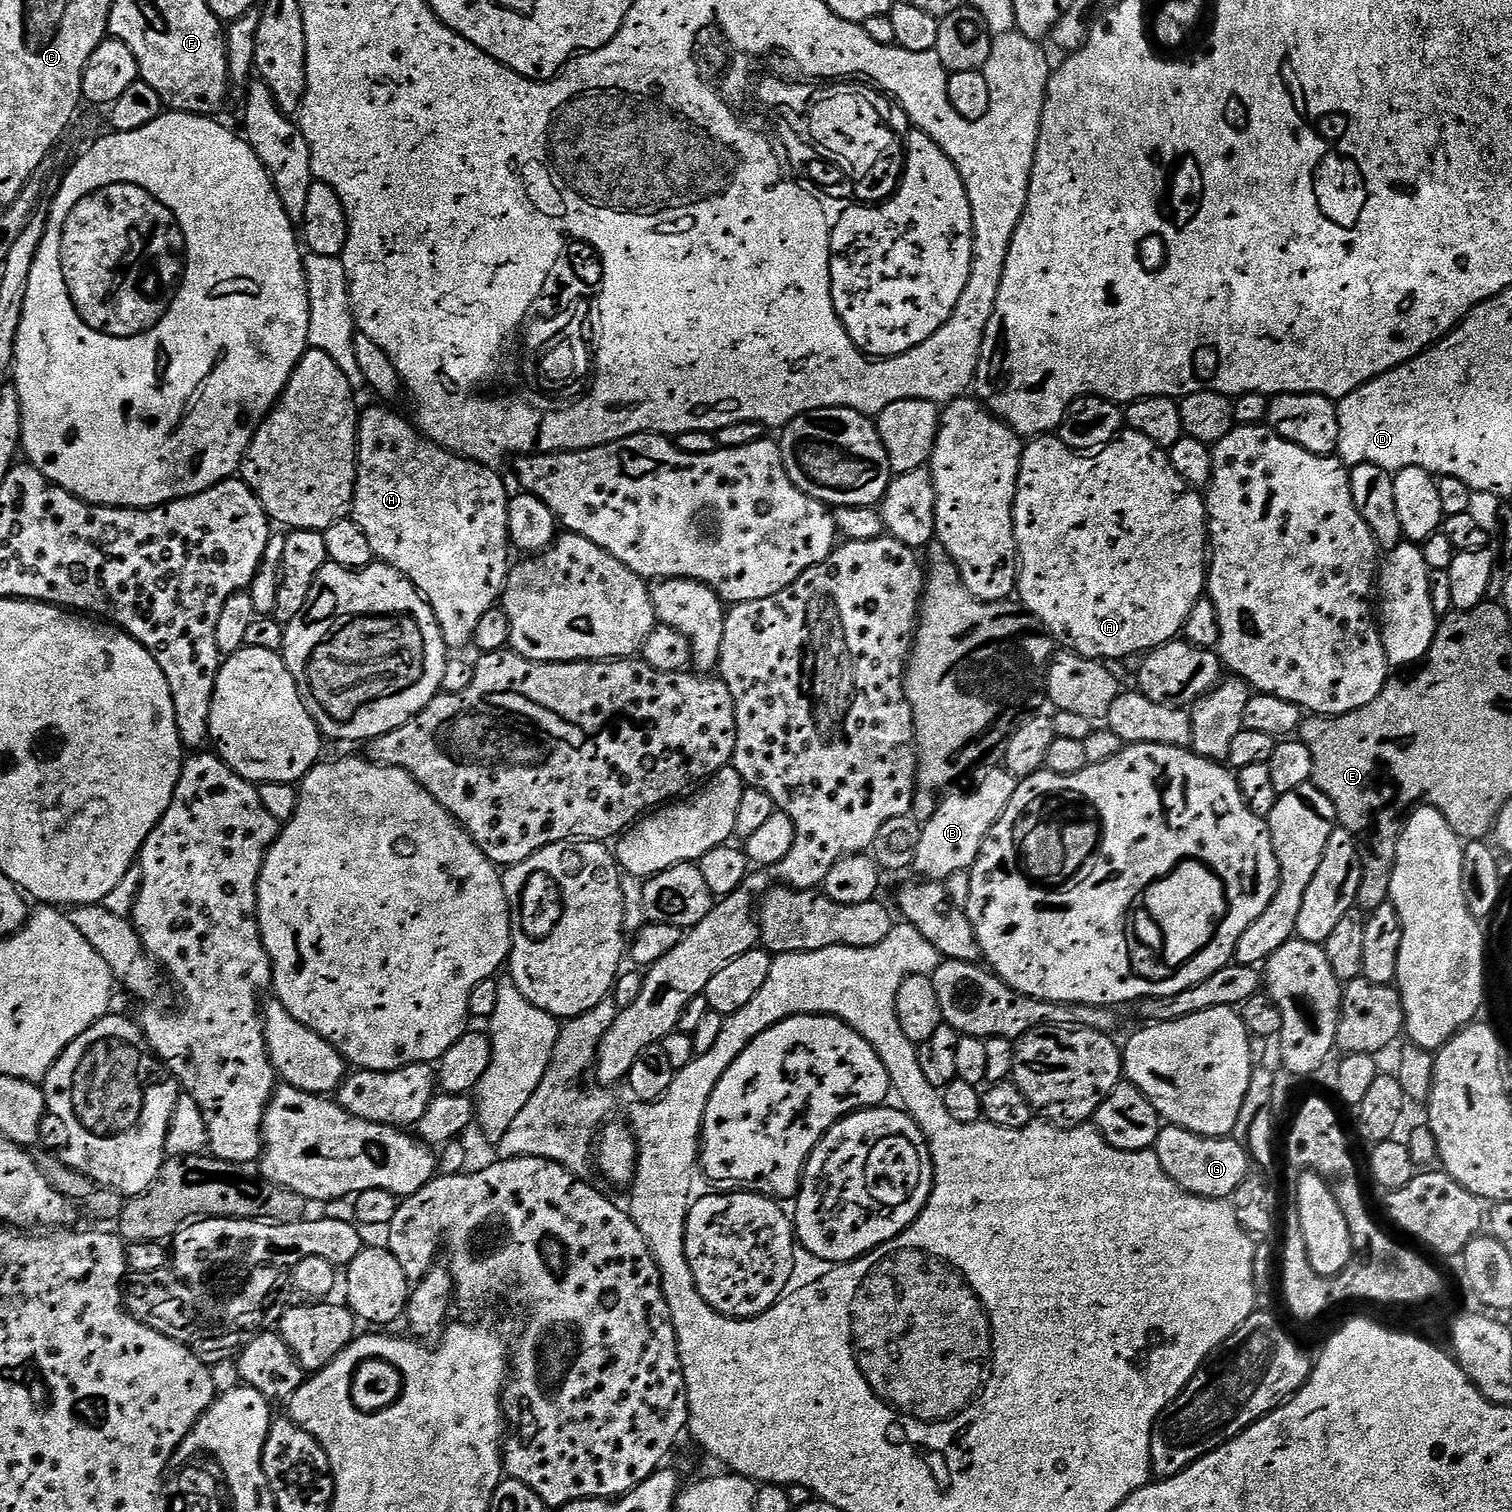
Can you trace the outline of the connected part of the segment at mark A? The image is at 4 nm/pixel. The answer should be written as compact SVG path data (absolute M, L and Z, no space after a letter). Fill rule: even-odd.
M1131 430L1121 431L1115 440L1099 449L1095 454L1081 454L1074 448L1067 448L1056 434L1041 434L1029 439L1023 445L1018 470L1018 486L1014 498L1014 534L1018 553L1018 600L1041 625L1065 649L1089 656L1092 660L1113 662L1123 656L1132 656L1135 652L1147 654L1153 648L1161 648L1183 633L1186 618L1194 610L1194 602L1202 599L1206 592L1206 577L1210 563L1210 537L1208 535L1208 509L1206 500L1197 489L1186 483L1174 470L1167 451L1160 448L1146 434Z

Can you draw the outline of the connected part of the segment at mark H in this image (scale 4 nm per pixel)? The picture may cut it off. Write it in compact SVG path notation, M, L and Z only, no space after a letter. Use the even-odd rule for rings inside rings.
M380 407L384 408L368 408L365 410L365 412L363 409L363 411L361 411L358 416L358 443L356 446L356 489L354 490L354 498L352 499L352 511L350 513L350 518L358 526L362 526L362 534L366 534L366 539L370 542L370 550L374 550L376 560L379 561L379 563L388 564L394 570L401 572L404 577L416 587L421 596L423 596L424 599L427 600L428 605L430 605L434 610L436 621L438 622L438 626L442 630L442 638L444 639L445 644L448 645L449 649L456 650L456 648L464 648L468 643L471 642L472 639L475 638L476 631L479 630L480 623L482 623L484 620L484 615L486 615L487 612L495 606L495 604L497 607L498 601L504 595L504 584L508 580L508 573L510 571L510 559L508 560L508 552L510 553L510 541L508 538L508 501L510 499L510 491L508 492L507 486L504 485L503 478L500 477L498 473L496 473L499 471L497 471L495 467L486 464L477 464L465 457L457 456L455 452L449 452L447 448L442 448L439 444L432 443L432 441L429 440L427 436L417 431L411 419L403 420L403 418L400 417L398 413L391 412L391 410L388 409L391 407Z

